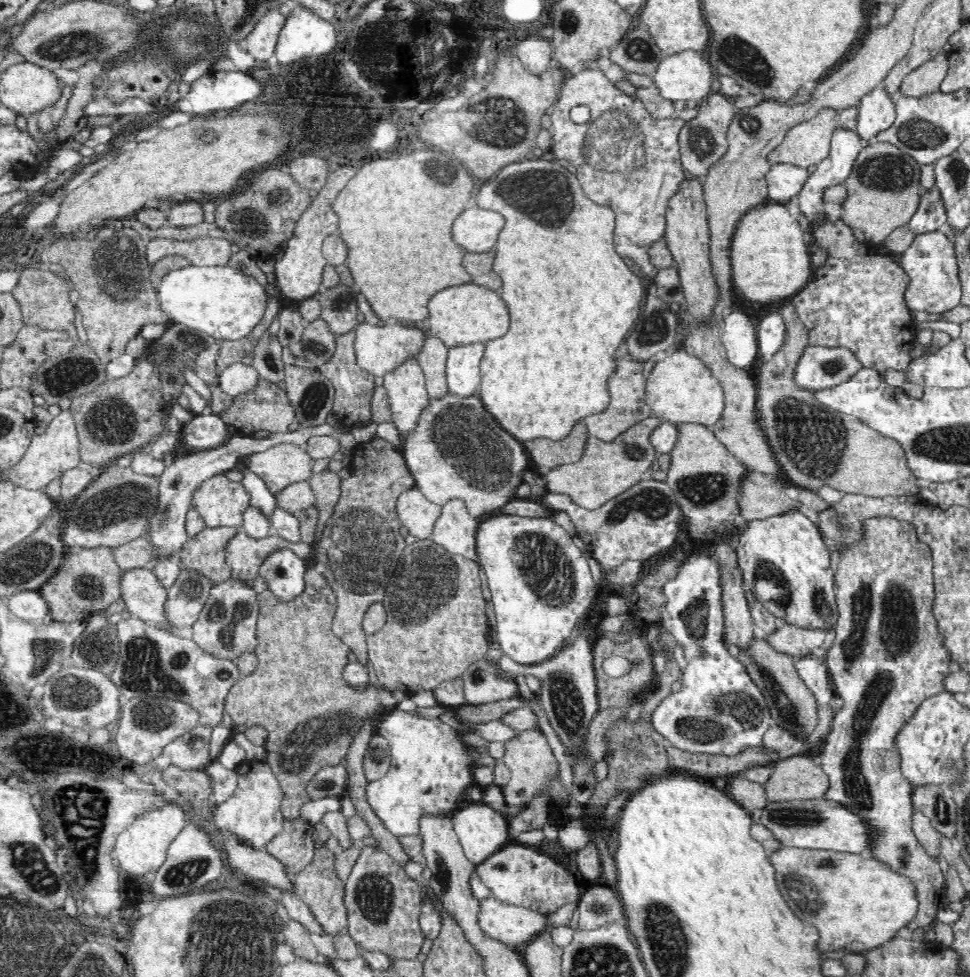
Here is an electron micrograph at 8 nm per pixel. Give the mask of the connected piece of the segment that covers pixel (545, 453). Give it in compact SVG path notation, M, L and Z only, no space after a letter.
M578 421L567 437L554 441L546 437L536 437L523 443L525 451L532 462L538 466L556 466L557 463L572 463L581 457L582 447L588 436L586 425Z

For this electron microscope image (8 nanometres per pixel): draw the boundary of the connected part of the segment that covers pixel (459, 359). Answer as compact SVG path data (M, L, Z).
M478 343L458 344L448 350L445 363L445 382L456 395L478 394L481 382L480 362L485 346Z

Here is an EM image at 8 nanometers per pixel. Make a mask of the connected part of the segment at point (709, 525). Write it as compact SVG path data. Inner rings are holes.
M675 423L674 428L677 429L677 441L673 444L673 450L669 451L669 454L671 456L671 462L670 467L668 468L668 472L663 474L664 482L672 488L672 491L676 495L680 511L682 511L682 514L686 516L686 520L688 520L688 532L690 532L690 535L692 538L697 540L697 542L702 542L703 546L708 546L718 535L721 535L722 533L728 533L728 537L731 537L731 530L735 529L736 525L739 525L740 521L743 521L741 518L741 514L737 498L739 497L739 494L742 493L742 481L744 479L744 476L746 476L746 472L748 472L746 466L739 461L717 438L716 435L711 431L709 427L705 427L701 424L696 423Z

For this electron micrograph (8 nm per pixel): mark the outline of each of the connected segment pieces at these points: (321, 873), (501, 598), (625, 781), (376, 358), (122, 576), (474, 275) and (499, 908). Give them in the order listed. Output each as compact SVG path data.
M326 846L315 850L312 862L304 870L300 870L298 874L294 875L293 883L295 895L305 905L308 905L323 932L331 935L343 932L347 926L347 910L343 903L344 884L346 882L340 881L336 877L336 871L334 871L335 856L336 853L328 851Z
M492 514L484 518L476 532L476 552L479 566L486 574L496 614L498 642L510 658L518 664L534 664L553 657L561 651L574 633L578 622L588 622L592 602L598 595L588 558L557 524L552 516L524 517Z
M617 714L613 722L609 723L605 736L604 760L608 764L606 771L608 776L593 786L593 795L585 805L586 812L602 814L606 810L606 804L612 800L612 796L627 790L636 790L636 787L644 783L649 775L660 775L662 771L668 771L671 765L666 756L668 746L671 746L670 739L660 734L650 722L644 722L640 717L636 722L630 722L628 718L618 720Z
M360 322L353 329L353 351L356 354L356 365L368 373L384 378L390 368L404 360L406 356L420 356L422 340L428 333L423 326L413 327L409 324L390 322L384 327L374 326L368 322Z
M150 566L133 568L119 574L120 597L132 616L167 630L164 603L168 589L150 571Z
M494 251L466 252L462 257L462 266L470 275L472 282L498 292L501 287L501 278L493 269L493 255Z
M492 896L478 899L478 902L478 926L486 936L503 944L520 946L546 926L552 928L543 913L502 902Z

